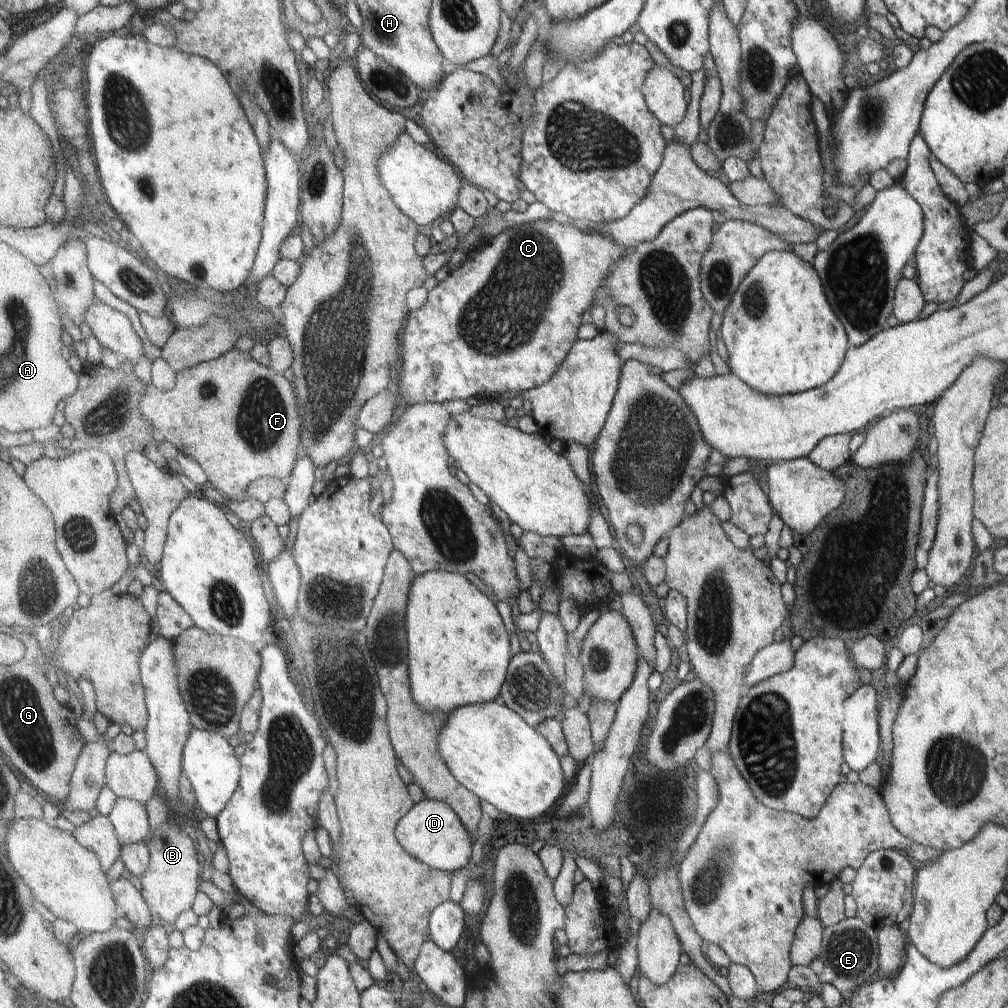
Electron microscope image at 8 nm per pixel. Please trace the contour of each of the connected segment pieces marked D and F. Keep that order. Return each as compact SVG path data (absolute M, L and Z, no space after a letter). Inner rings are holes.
M425 799L417 803L409 814L406 814L396 828L398 841L411 856L417 857L425 864L442 871L454 873L469 864L473 854L472 832L446 802Z
M238 349L230 350L218 359L212 361L205 361L198 365L184 368L178 372L176 385L168 391L162 391L155 385L150 384L147 394L143 397L141 403L141 410L144 417L147 417L156 426L162 434L162 438L173 443L177 450L181 451L184 455L188 455L192 460L197 462L202 470L205 472L207 479L214 485L215 496L229 500L233 500L240 496L242 493L247 492L251 483L255 480L267 476L273 476L281 479L289 478L290 474L294 471L295 465L298 463L302 455L302 421L303 417L299 416L299 408L297 408L298 397L295 390L295 384L289 382L287 378L275 372L273 368L267 368L261 364L249 351L239 351Z

